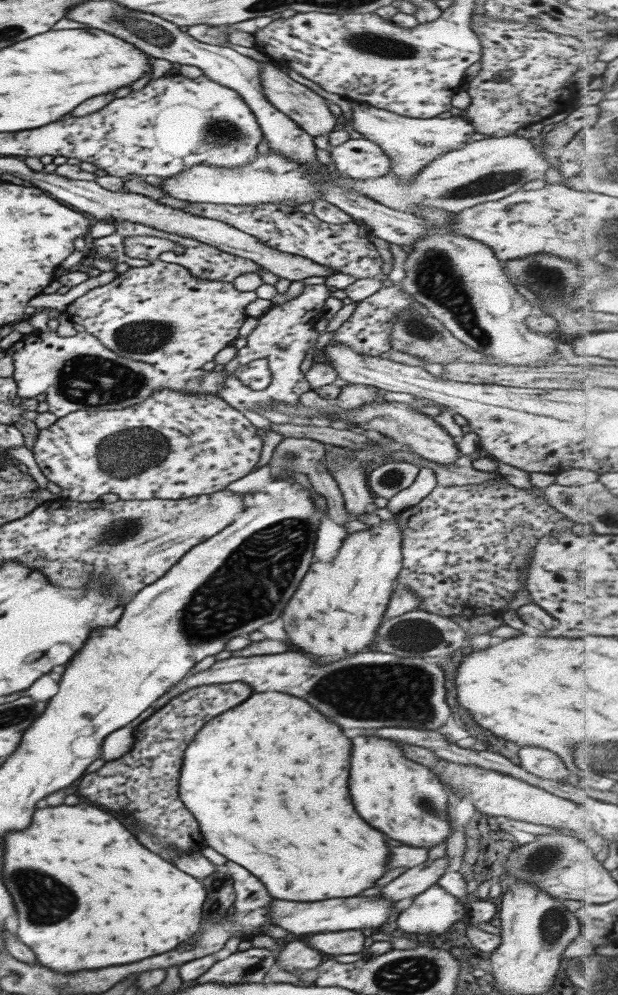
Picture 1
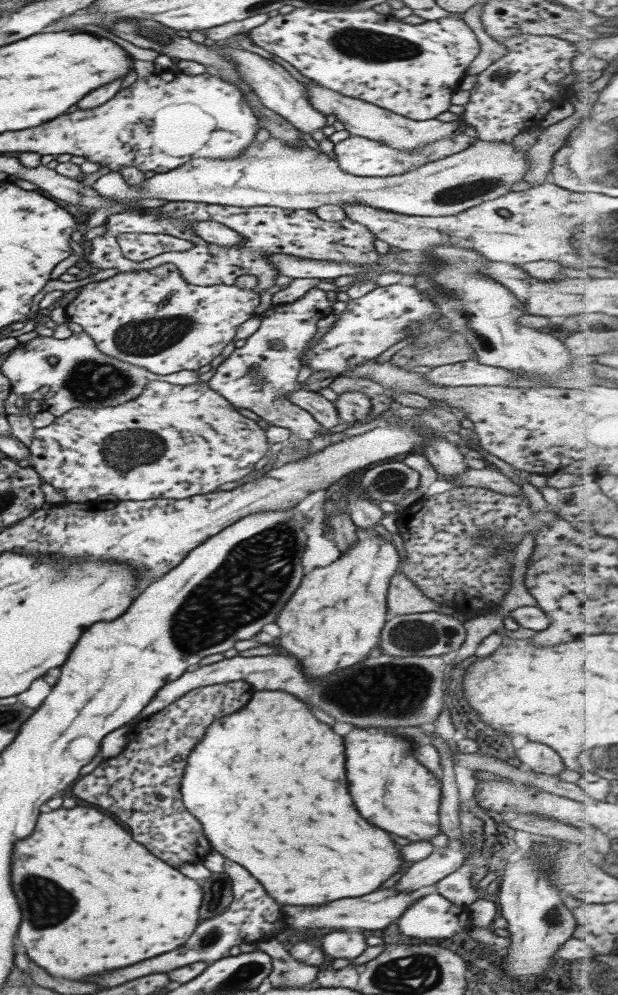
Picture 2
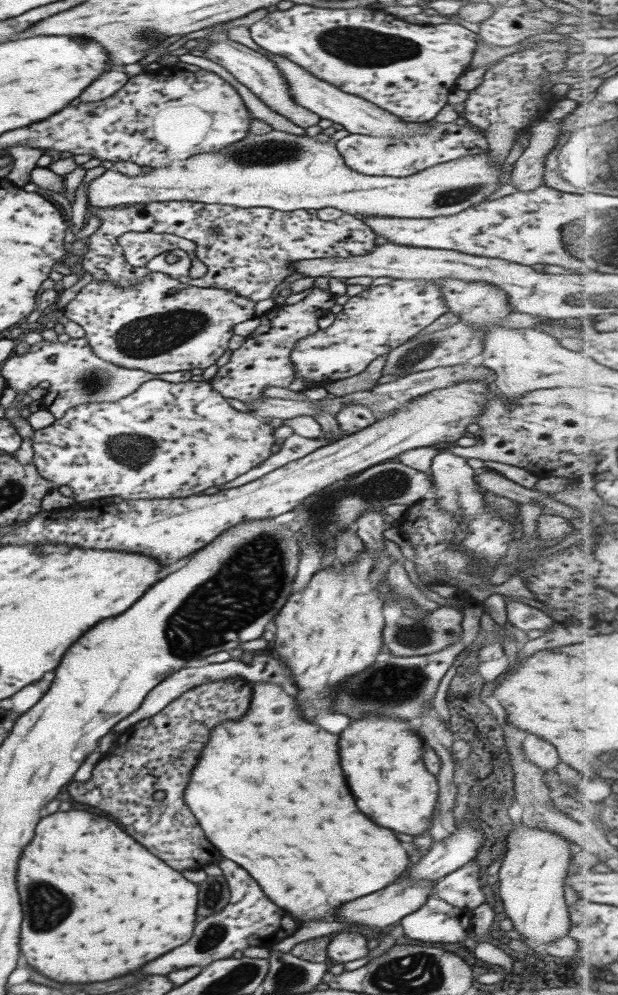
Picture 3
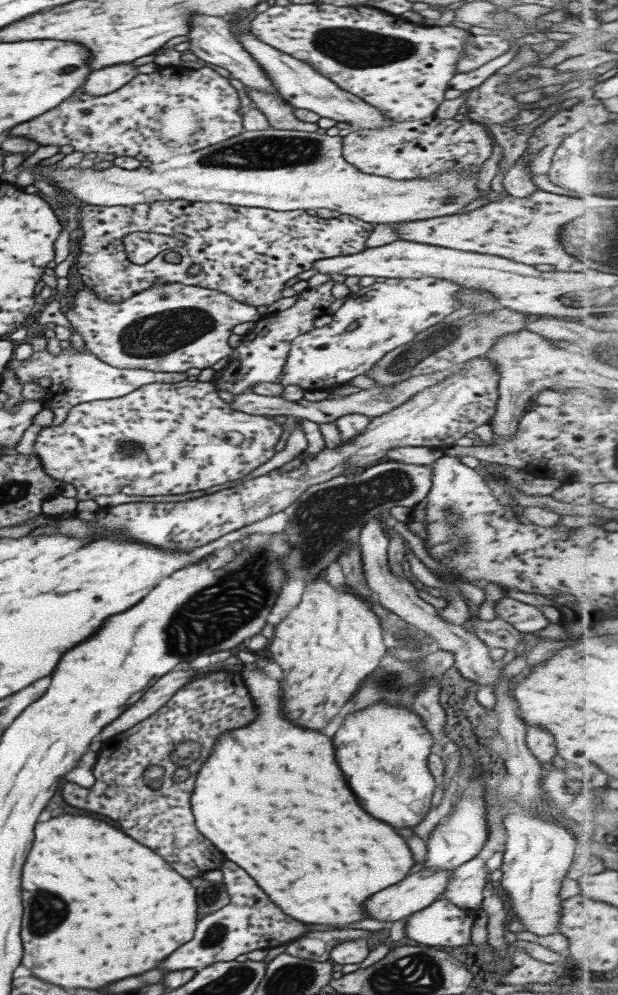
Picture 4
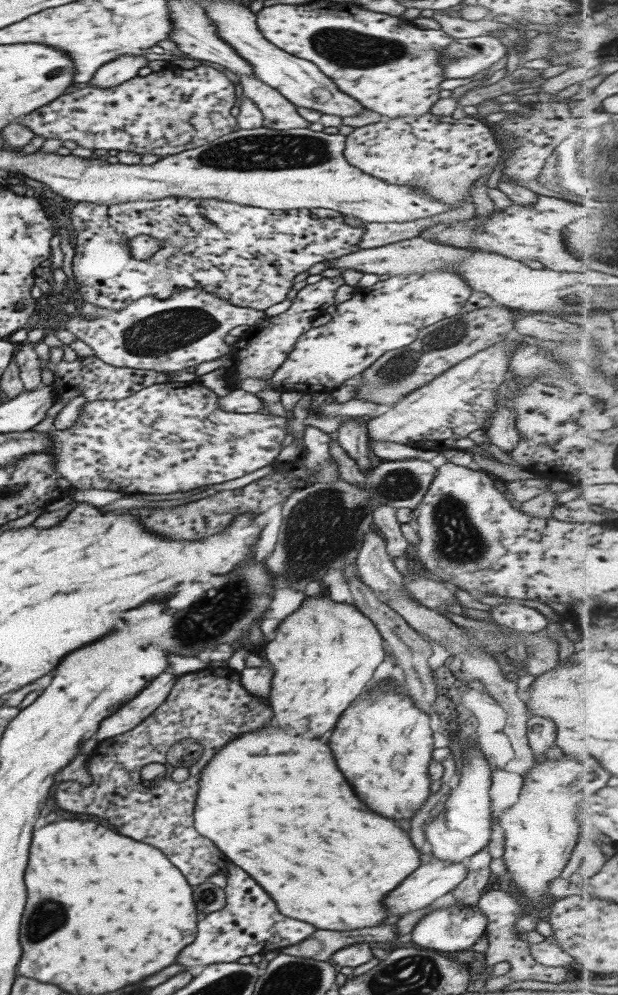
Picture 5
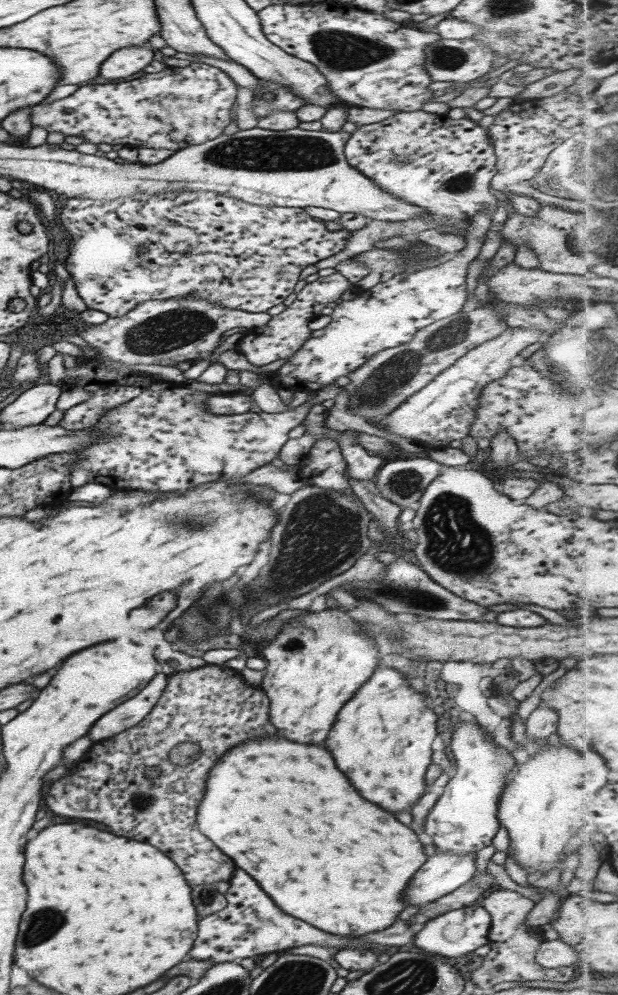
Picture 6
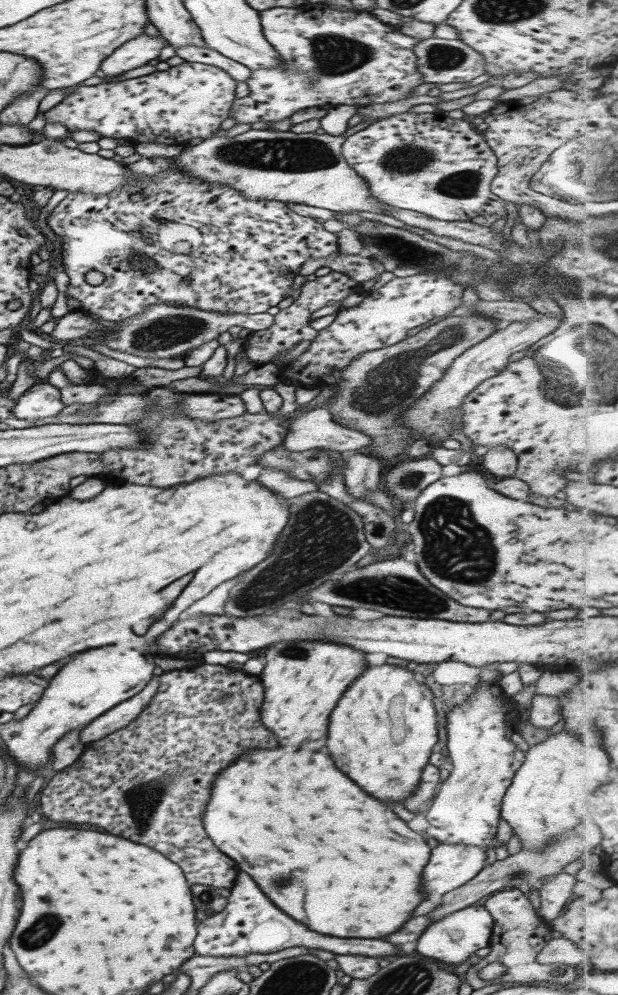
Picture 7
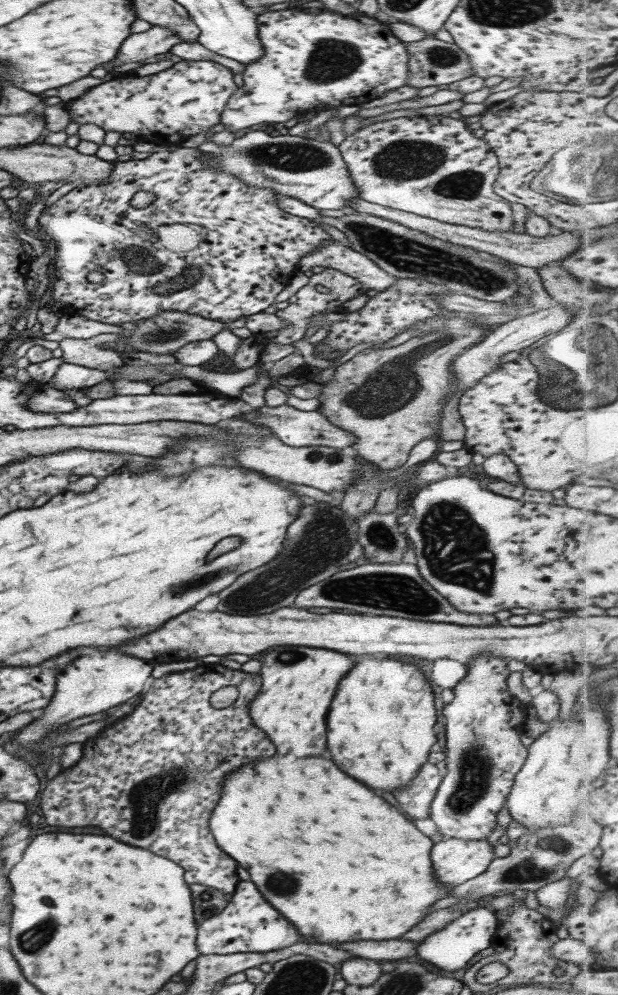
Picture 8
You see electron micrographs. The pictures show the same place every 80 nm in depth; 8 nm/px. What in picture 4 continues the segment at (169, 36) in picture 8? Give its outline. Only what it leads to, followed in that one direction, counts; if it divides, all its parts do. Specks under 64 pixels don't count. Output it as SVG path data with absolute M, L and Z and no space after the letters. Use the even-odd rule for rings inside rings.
M131 62L112 64L109 68L93 70L87 76L87 80L81 86L81 90L89 96L103 96L121 88L137 73L137 69L133 67Z

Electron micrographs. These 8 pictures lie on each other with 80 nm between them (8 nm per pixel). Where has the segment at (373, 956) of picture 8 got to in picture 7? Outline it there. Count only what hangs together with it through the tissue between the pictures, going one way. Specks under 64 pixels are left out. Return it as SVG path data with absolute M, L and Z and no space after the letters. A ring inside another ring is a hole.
M236 872L233 886L226 898L226 906L217 914L208 916L197 923L197 938L192 944L194 954L197 956L245 956L246 954L263 954L304 946L328 950L335 955L361 955L361 956L393 956L399 952L397 946L383 942L383 940L367 940L367 938L331 938L317 932L307 930L283 911L275 908L257 884L245 874Z

